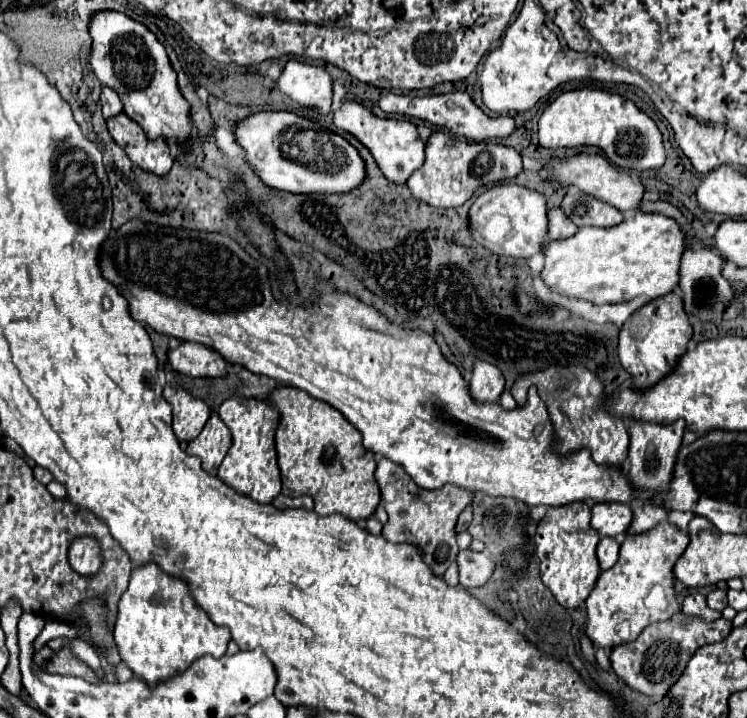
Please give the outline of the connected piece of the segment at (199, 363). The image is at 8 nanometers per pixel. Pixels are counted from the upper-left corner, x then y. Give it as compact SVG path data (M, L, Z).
M181 343L169 351L169 363L175 371L189 377L223 377L227 373L227 361L199 343Z

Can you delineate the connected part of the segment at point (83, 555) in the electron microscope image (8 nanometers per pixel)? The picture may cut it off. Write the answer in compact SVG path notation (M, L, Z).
M79 537L69 547L69 565L83 577L93 577L99 573L103 563L101 547L95 537Z

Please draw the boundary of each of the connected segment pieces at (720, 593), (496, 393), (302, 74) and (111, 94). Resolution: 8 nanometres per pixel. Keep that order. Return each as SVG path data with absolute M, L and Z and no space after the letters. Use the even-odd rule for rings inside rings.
M713 589L709 595L707 595L707 603L711 609L717 609L717 611L723 611L727 607L727 589Z
M475 361L471 375L471 395L479 403L499 401L503 387L505 387L505 379L495 365L487 361Z
M289 59L277 85L283 93L287 93L293 101L297 101L303 107L319 109L319 113L323 115L327 115L331 109L333 81L323 67Z
M103 87L101 91L101 105L103 105L103 117L105 119L111 119L119 113L123 113L123 103L119 99L119 95L115 95L115 91Z

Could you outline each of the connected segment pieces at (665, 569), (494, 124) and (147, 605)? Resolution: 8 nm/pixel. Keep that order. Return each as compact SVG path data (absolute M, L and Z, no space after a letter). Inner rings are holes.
M635 499L631 503L631 509L633 509L633 523L627 533L637 533L637 535L625 537L625 541L621 543L621 549L619 549L619 561L611 569L607 569L599 575L595 589L591 591L591 595L585 601L587 603L585 633L597 647L605 647L605 649L635 641L639 637L639 633L643 631L643 627L647 627L653 621L661 621L665 617L665 613L661 613L661 611L649 611L643 603L653 585L665 585L669 599L671 599L669 613L675 613L681 609L681 603L677 601L677 593L675 593L673 565L687 549L689 535L679 531L677 525L665 521L669 511L665 507L657 507L651 499L645 499L645 501ZM621 625L625 625L623 627L625 635L621 635Z
M461 91L447 93L447 95L427 95L427 97L409 97L409 95L387 93L377 101L377 105L383 109L383 113L389 113L389 115L399 113L399 115L405 115L405 117L423 119L423 121L427 121L435 127L441 127L441 129L445 129L453 135L461 135L461 137L467 137L474 142L506 138L515 129L515 121L509 115L489 117L473 103L469 93L461 93Z
M145 563L133 569L129 587L117 603L113 635L115 643L119 643L123 663L151 687L183 673L203 655L221 657L231 641L229 629L215 625L207 617L207 613L193 599L187 583L179 577L167 575L155 563Z

